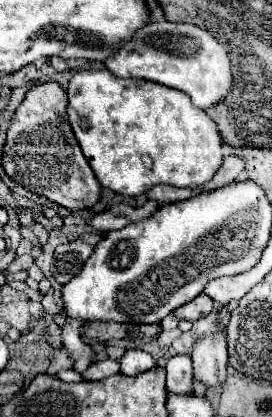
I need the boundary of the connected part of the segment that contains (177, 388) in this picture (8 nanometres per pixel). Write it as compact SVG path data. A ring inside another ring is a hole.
M172 356L166 364L166 386L172 394L192 394L192 360L190 356Z

